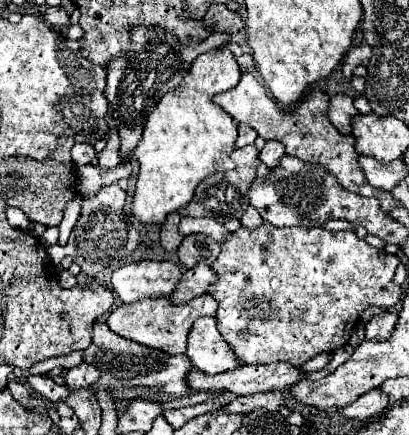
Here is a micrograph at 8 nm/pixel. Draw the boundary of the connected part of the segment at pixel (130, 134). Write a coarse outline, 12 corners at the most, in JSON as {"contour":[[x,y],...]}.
{"contour":[[133,28],[109,64],[105,96],[129,156],[153,106],[199,54],[231,42],[195,48],[161,28]]}

